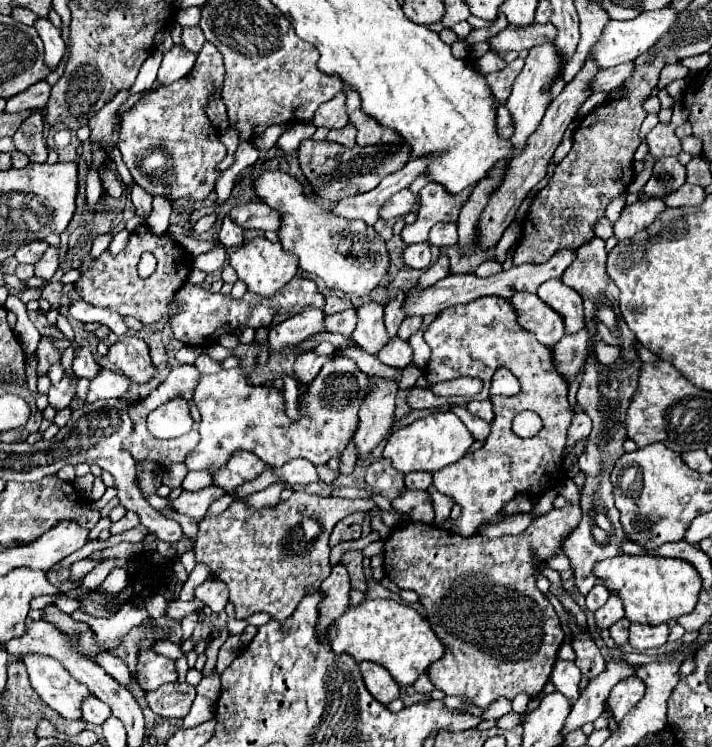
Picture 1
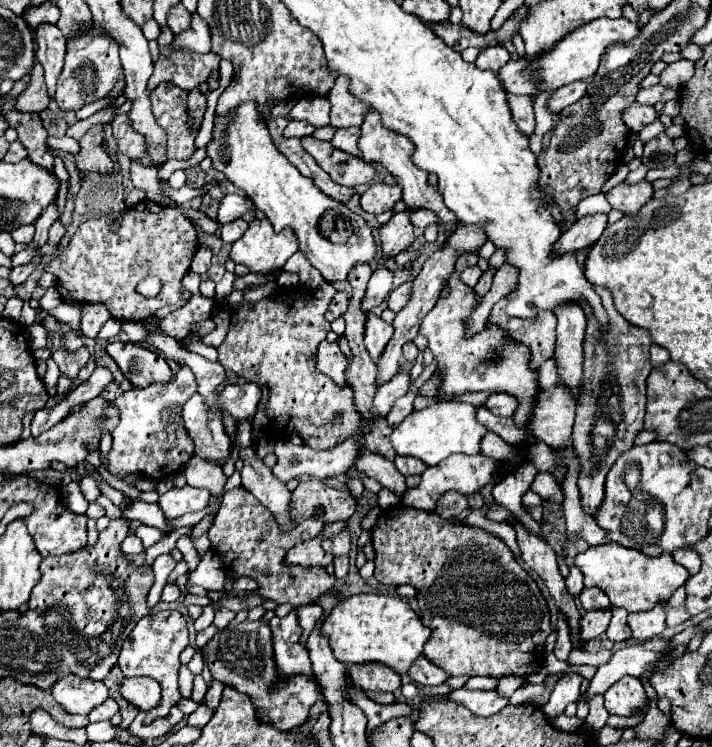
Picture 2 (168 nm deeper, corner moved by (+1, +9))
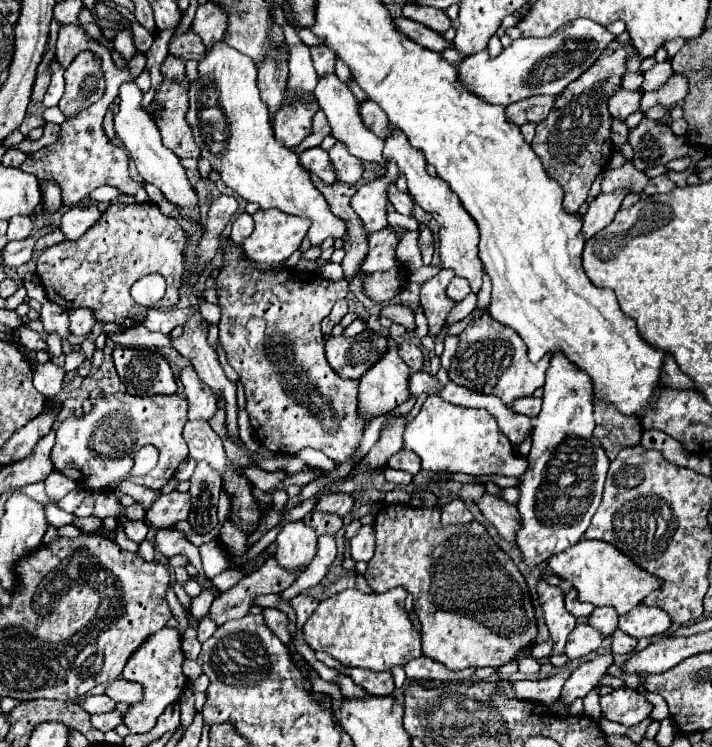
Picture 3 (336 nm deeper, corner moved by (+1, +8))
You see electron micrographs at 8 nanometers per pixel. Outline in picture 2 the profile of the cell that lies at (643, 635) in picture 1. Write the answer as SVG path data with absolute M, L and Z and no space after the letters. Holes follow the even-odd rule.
M656 606L648 612L636 612L628 616L628 626L632 628L632 638L638 642L646 642L666 628L666 612L664 606Z

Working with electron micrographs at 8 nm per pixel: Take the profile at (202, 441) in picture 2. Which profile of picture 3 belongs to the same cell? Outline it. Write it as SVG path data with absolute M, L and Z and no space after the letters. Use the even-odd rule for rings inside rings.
M184 367L180 371L180 381L184 385L186 399L190 403L188 419L210 419L216 411L216 397L212 397L212 391L208 385L196 375L192 367Z

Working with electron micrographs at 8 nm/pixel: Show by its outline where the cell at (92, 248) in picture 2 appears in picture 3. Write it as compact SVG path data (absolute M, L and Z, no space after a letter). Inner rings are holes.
M114 203L110 205L102 219L84 233L84 237L76 241L64 241L58 243L50 249L44 249L38 257L38 269L36 273L40 275L42 287L46 291L46 297L54 303L58 303L64 311L68 309L78 309L86 307L94 311L94 317L98 321L108 321L108 323L120 323L124 327L136 327L144 323L148 307L138 305L134 299L130 299L130 287L144 275L150 273L160 273L166 279L166 293L160 301L156 301L156 309L170 309L178 303L178 289L182 285L182 275L184 275L184 245L186 245L186 235L176 223L176 219L164 215L158 205L154 203L134 203L134 205L122 205Z

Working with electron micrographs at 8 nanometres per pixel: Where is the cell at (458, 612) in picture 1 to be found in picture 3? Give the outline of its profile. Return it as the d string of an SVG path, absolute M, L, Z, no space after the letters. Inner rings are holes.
M382 505L380 511L376 513L374 519L374 531L376 531L376 551L374 557L368 561L368 571L364 573L366 583L370 585L370 589L374 593L386 593L386 589L392 587L404 587L412 597L414 597L414 611L420 619L422 625L422 653L434 661L440 661L442 665L446 665L448 669L466 669L470 665L474 667L500 667L508 661L514 659L514 655L520 649L532 647L534 639L538 635L536 629L536 619L534 619L534 607L530 601L530 593L528 593L528 585L522 577L522 573L518 571L518 567L512 563L512 559L494 543L494 539L488 535L486 527L478 521L470 521L470 523L454 523L454 525L442 525L440 523L440 507L412 507L412 505Z

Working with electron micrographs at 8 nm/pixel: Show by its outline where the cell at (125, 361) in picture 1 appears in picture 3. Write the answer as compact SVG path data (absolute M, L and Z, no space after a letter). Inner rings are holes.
M116 347L114 365L130 395L174 395L176 381L168 361L154 349Z

